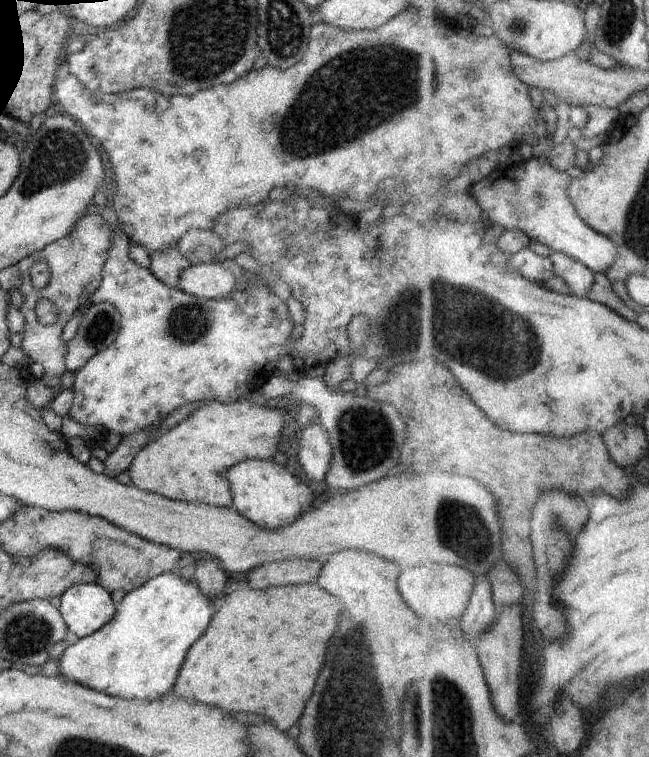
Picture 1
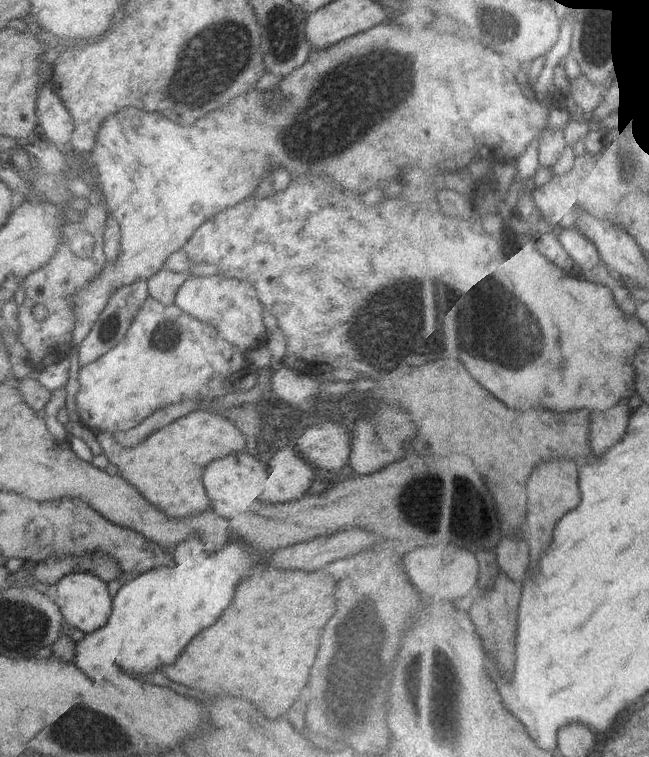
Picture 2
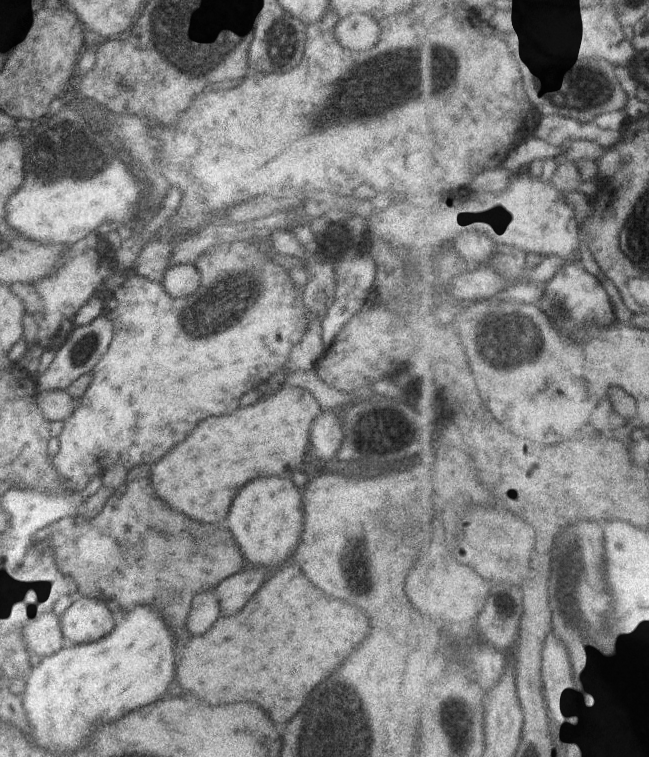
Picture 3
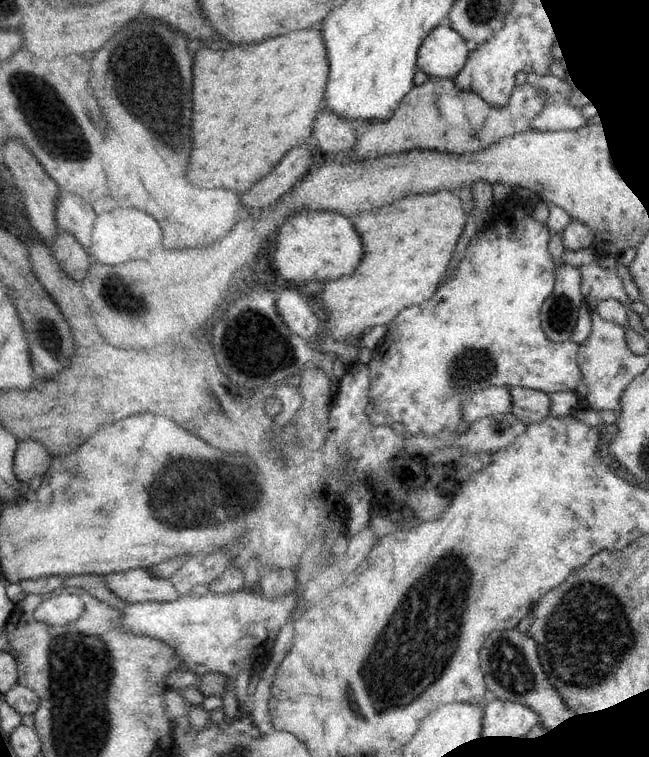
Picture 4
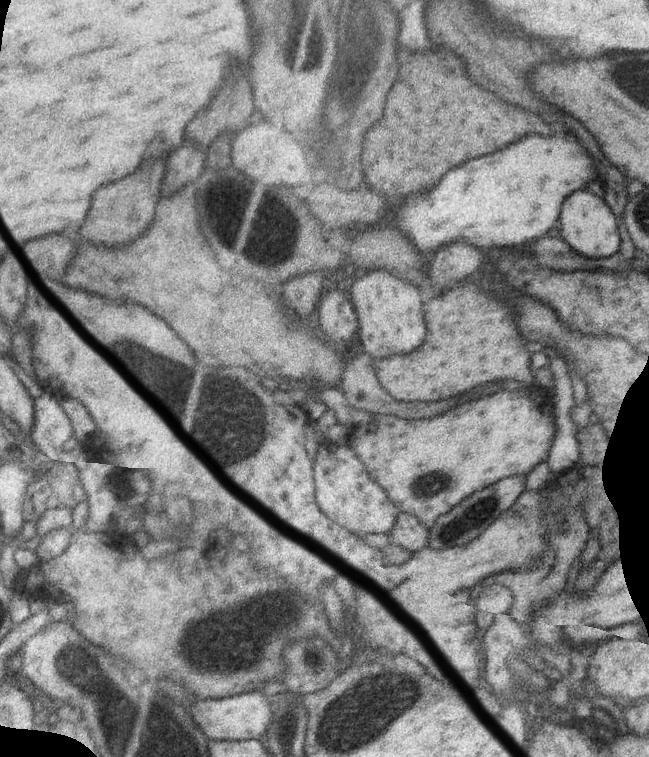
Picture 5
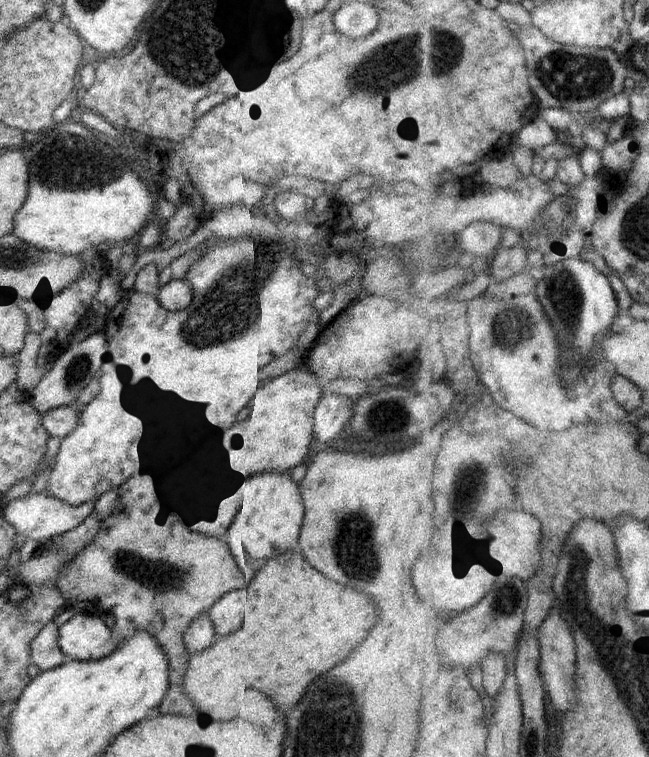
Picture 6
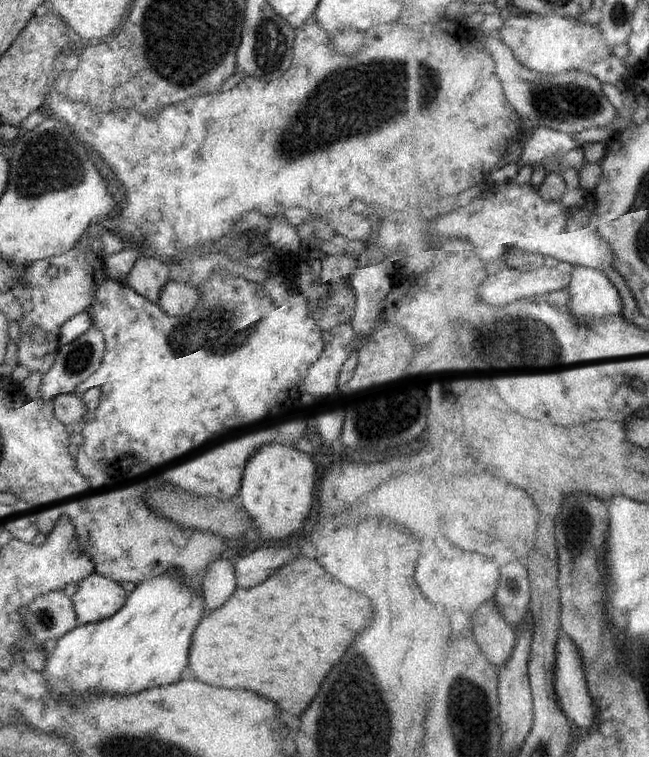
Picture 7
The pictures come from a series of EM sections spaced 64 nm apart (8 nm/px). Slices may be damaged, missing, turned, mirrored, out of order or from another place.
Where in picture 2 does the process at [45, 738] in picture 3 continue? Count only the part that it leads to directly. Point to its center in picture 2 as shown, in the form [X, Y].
[170, 600]

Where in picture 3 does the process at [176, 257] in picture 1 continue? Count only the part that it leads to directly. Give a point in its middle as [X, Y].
[155, 259]

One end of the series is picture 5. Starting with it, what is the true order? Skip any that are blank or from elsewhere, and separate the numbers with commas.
5, 2, 1, 4, 7, 3, 6

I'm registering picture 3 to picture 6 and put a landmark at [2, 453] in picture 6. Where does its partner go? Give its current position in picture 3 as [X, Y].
[2, 440]

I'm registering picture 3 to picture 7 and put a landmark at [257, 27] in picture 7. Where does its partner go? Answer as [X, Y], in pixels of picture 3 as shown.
[271, 20]

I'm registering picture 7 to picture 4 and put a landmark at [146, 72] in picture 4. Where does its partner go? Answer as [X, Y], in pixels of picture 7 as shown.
[357, 727]

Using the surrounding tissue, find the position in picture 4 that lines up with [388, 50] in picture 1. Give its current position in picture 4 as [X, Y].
[402, 702]

